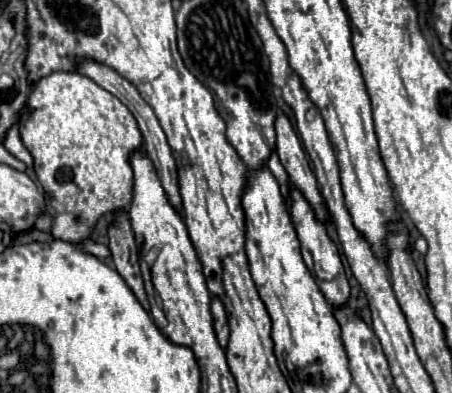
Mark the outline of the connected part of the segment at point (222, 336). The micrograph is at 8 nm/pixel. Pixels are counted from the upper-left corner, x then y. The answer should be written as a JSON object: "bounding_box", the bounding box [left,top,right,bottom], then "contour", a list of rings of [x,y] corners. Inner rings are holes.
{"bounding_box":[212,296,230,348],"contour":[[[218,296],[212,298],[212,316],[214,316],[214,330],[216,330],[216,338],[220,342],[222,348],[226,348],[228,344],[228,334],[230,334],[230,328],[228,328],[228,316],[226,316],[226,310],[224,310],[224,304]]]}

